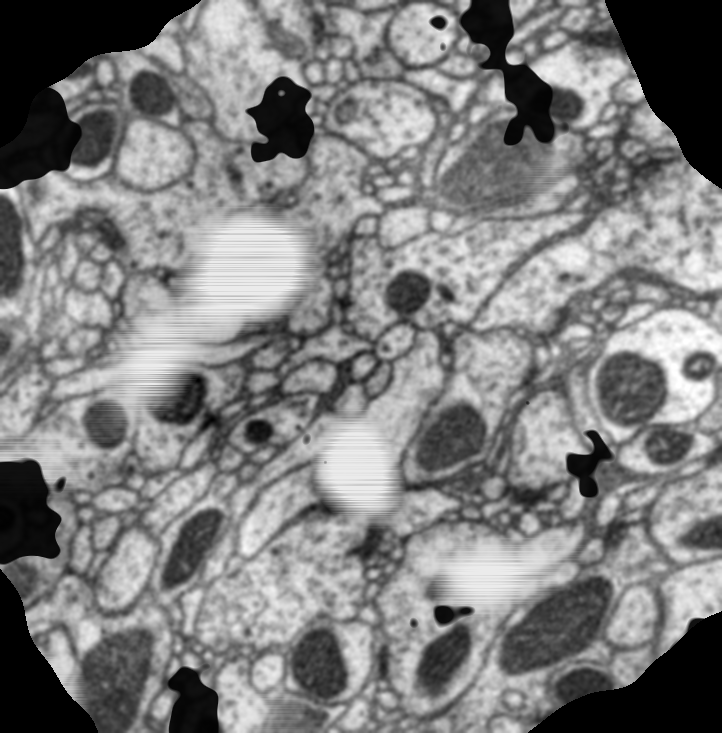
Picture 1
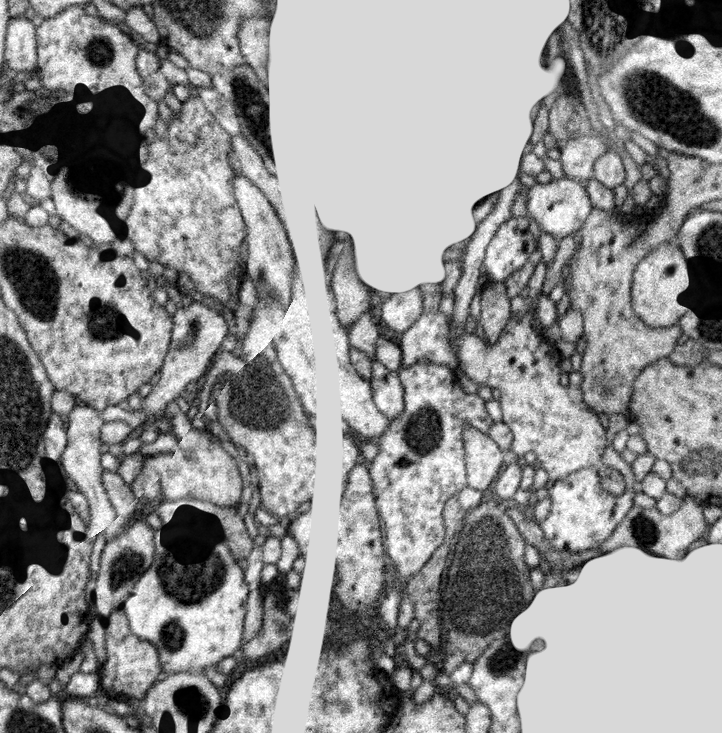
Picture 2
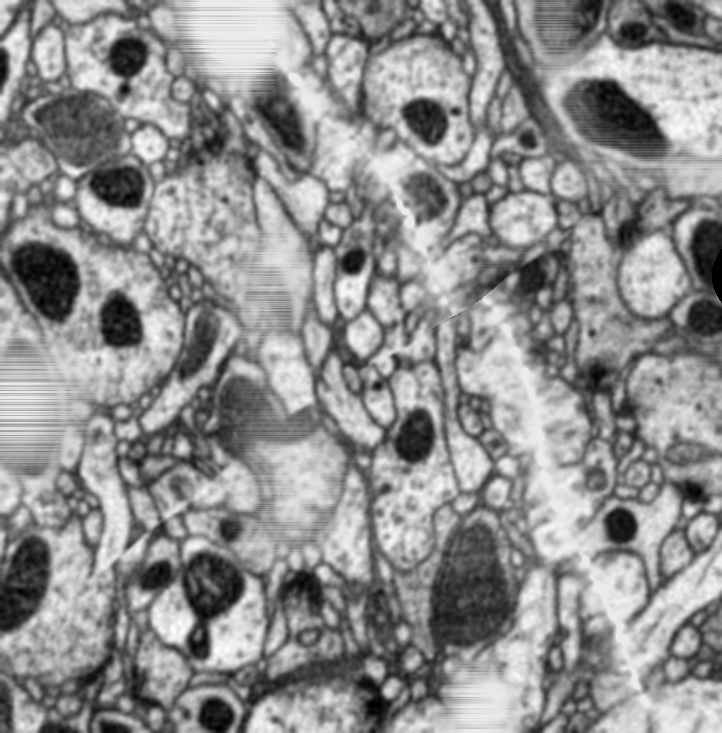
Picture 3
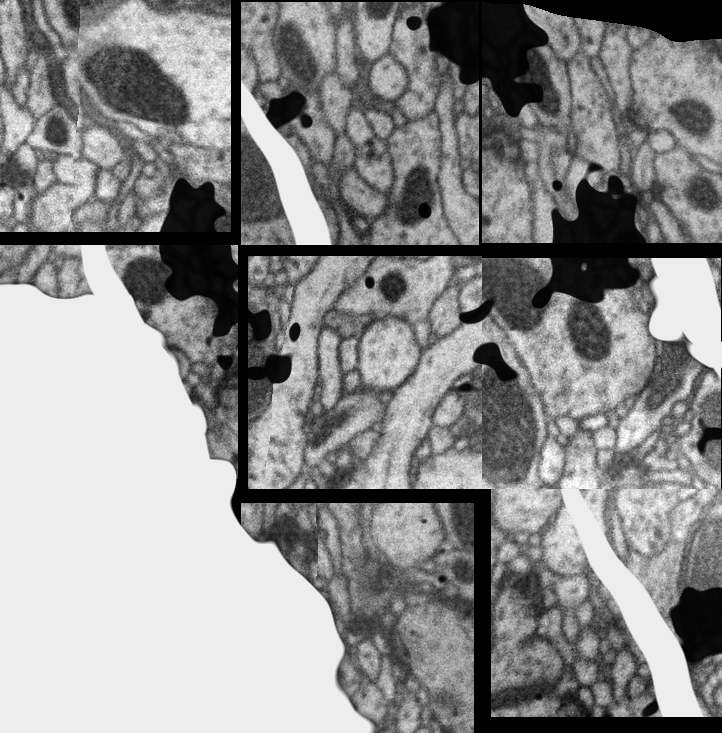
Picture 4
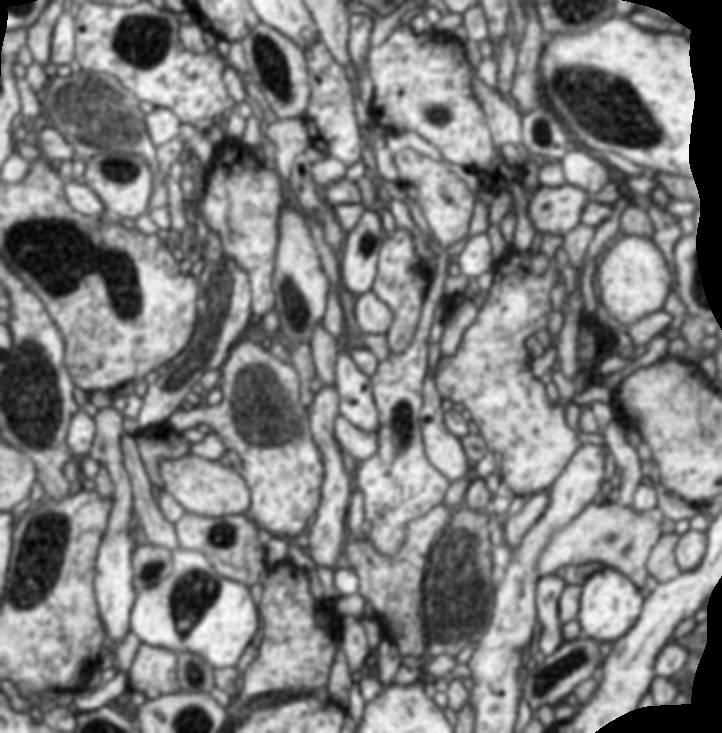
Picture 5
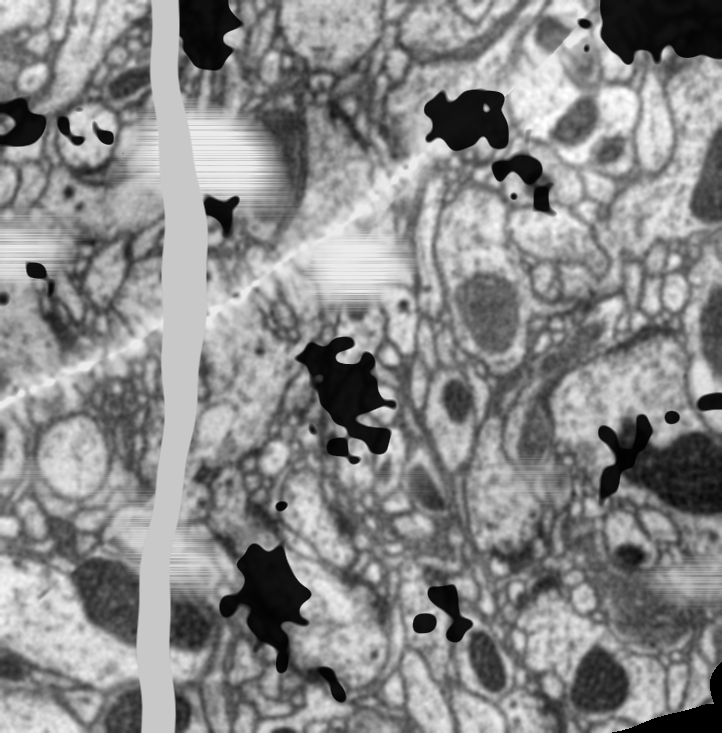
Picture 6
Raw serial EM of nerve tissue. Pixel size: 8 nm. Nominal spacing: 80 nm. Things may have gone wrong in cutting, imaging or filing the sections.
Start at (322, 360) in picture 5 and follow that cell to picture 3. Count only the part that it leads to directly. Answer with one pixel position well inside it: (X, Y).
(317, 339)

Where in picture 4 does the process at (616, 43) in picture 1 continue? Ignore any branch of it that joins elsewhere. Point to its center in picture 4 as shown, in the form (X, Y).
(276, 446)

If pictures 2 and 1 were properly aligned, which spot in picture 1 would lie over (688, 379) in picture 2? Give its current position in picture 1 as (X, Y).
(215, 94)

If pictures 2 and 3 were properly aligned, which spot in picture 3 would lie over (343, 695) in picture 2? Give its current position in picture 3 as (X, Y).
(335, 704)

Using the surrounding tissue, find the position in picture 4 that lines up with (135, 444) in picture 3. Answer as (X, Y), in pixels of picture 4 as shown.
(617, 456)

